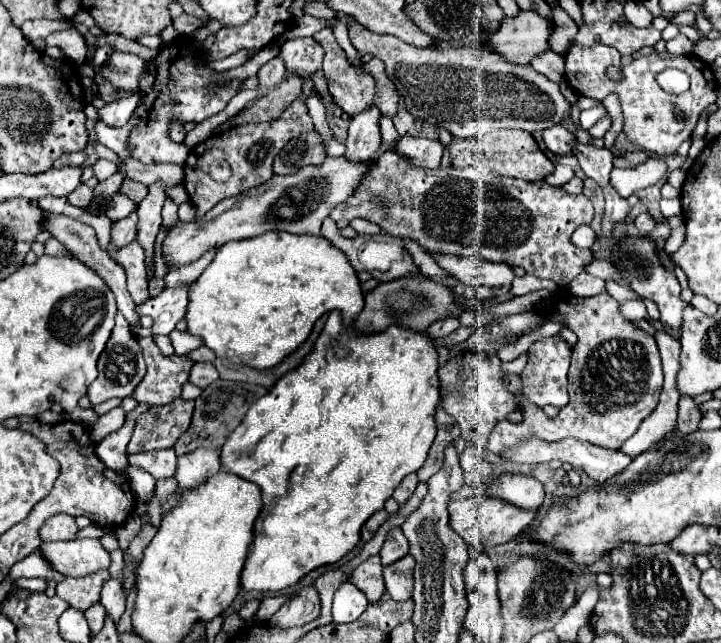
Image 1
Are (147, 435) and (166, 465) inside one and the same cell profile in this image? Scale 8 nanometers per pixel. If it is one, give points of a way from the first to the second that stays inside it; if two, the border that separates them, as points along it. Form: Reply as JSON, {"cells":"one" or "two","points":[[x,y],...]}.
{"cells":"two","points":[[129,454],[174,448]]}

